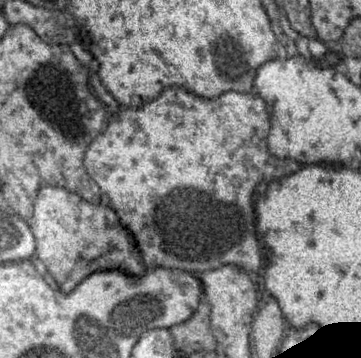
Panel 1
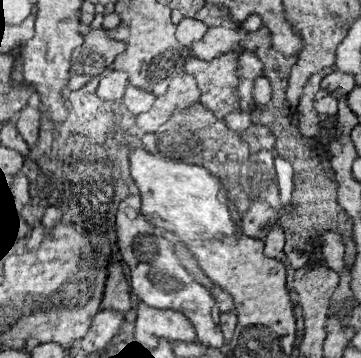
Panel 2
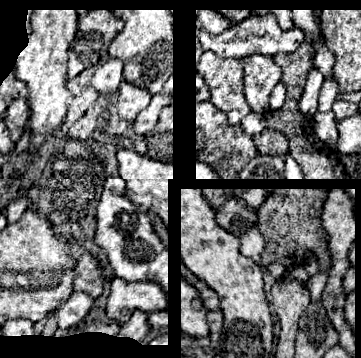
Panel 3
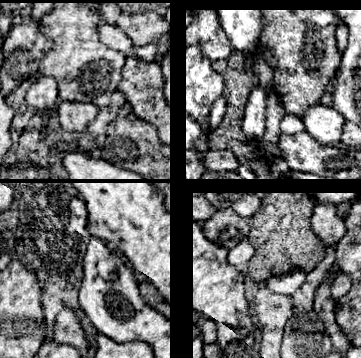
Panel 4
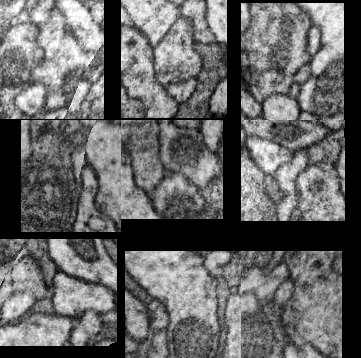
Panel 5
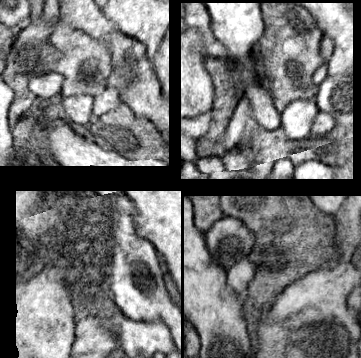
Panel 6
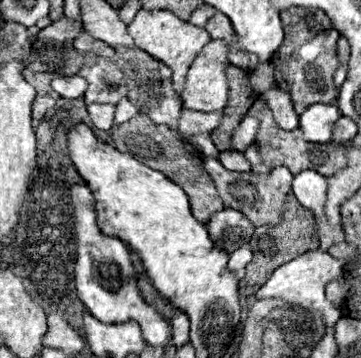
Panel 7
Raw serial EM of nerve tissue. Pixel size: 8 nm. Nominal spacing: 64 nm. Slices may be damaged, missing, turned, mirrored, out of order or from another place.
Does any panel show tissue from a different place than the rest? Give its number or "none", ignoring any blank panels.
1

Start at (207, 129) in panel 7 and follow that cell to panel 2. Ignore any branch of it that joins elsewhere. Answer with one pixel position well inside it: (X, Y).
(261, 94)

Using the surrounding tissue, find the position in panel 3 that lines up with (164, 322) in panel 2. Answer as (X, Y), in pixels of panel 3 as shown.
(139, 299)

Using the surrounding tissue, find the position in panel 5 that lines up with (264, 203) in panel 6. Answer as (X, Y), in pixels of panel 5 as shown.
(206, 158)

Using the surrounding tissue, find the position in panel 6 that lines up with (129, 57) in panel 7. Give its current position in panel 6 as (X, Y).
(103, 41)

